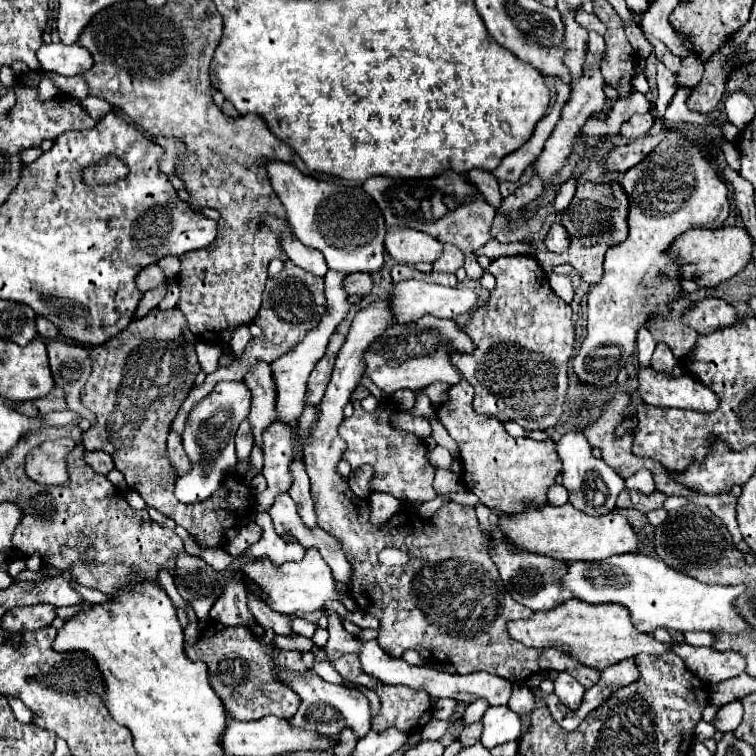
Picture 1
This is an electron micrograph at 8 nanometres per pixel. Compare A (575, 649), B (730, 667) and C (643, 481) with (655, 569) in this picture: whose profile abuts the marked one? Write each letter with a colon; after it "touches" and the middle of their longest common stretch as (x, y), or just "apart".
A: touches (617, 603)
B: touches (658, 628)
C: apart

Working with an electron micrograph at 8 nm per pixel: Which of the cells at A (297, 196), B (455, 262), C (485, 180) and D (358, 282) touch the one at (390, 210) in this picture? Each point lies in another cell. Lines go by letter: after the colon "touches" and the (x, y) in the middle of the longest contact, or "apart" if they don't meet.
A: touches (375, 203)
B: touches (459, 249)
C: touches (480, 193)
D: apart

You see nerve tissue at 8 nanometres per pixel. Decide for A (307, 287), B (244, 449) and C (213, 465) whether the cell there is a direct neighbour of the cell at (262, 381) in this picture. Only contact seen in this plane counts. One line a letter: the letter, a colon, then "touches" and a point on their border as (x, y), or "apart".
A: touches (252, 367)
B: touches (250, 430)
C: touches (251, 397)

